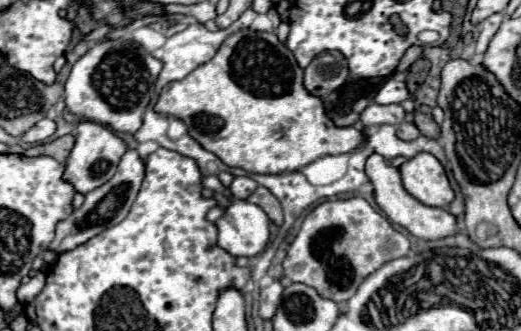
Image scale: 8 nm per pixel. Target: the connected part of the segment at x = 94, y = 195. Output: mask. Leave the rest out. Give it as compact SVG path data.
M128 150L122 158L122 162L118 164L118 172L106 182L102 184L98 190L92 190L90 194L86 194L86 200L80 208L76 208L64 222L60 222L56 226L56 238L52 240L52 244L48 248L52 248L56 254L64 252L64 250L72 250L84 242L88 242L90 238L94 238L96 234L104 232L106 228L122 222L126 218L126 214L130 212L130 206L140 190L140 182L144 176L144 162L138 156L136 150Z

